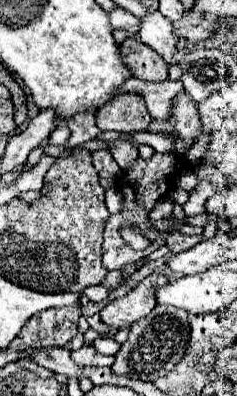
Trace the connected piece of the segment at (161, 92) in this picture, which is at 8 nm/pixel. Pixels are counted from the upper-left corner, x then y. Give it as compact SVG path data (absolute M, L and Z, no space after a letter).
M128 78L126 84L118 92L142 92L148 112L154 120L170 120L174 116L174 98L180 94L180 80L164 80L164 82L142 82L138 78Z

